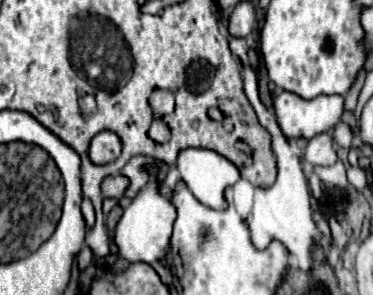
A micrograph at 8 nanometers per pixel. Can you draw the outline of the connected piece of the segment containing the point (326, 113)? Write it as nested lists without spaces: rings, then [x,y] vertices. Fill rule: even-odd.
[[[282,92],[274,98],[274,110],[278,118],[280,130],[288,138],[314,138],[316,134],[330,134],[332,128],[340,122],[340,116],[344,112],[344,98],[342,96],[318,96],[314,100],[304,100],[292,92]]]

